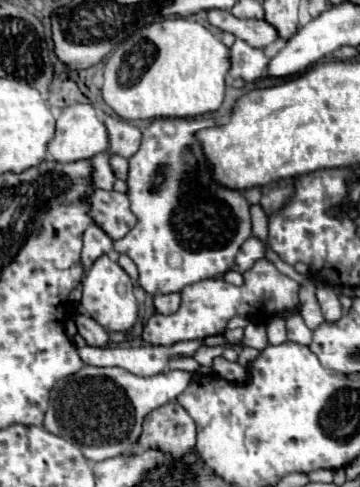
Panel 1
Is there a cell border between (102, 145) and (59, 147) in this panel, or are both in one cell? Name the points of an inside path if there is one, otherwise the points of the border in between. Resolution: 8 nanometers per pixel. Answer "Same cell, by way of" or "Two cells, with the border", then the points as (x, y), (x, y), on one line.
Same cell, by way of (80, 139)

